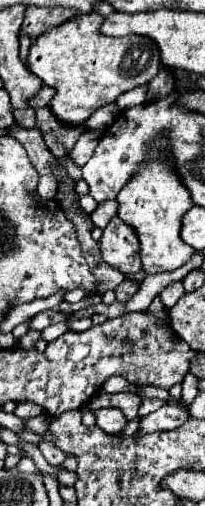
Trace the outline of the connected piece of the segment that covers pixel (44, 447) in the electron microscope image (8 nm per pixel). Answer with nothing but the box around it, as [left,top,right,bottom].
[38,442,68,466]

